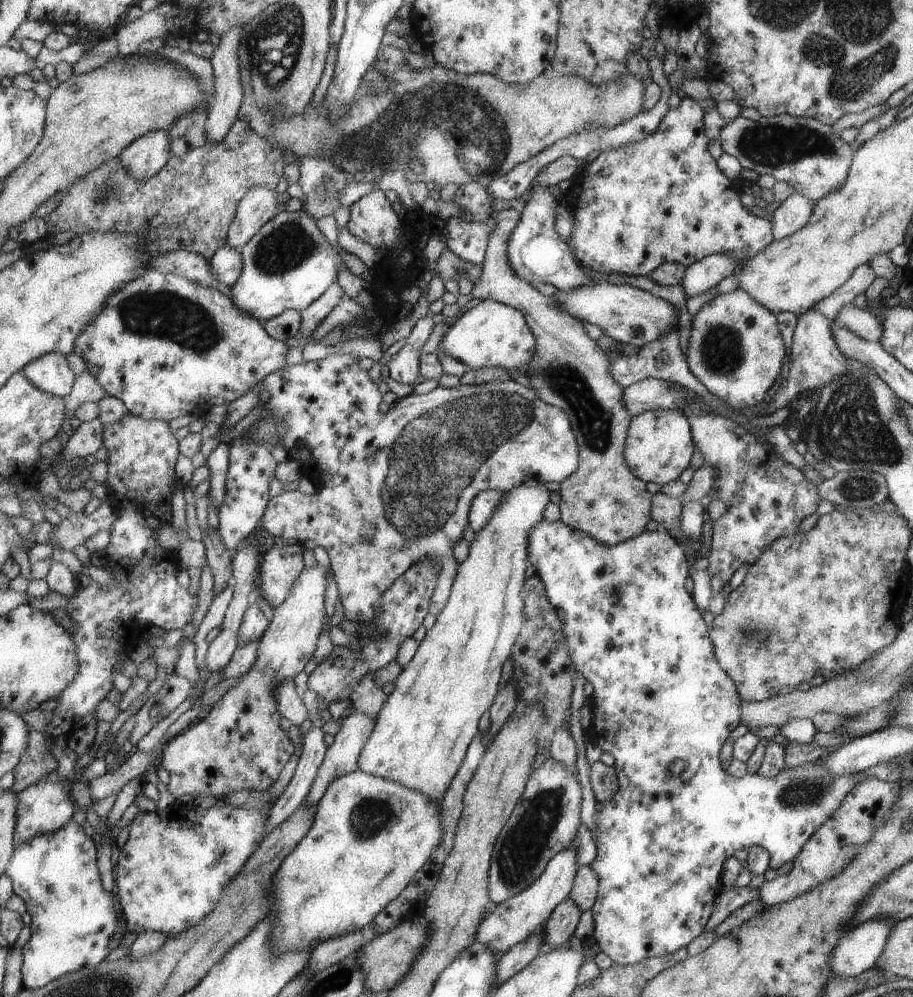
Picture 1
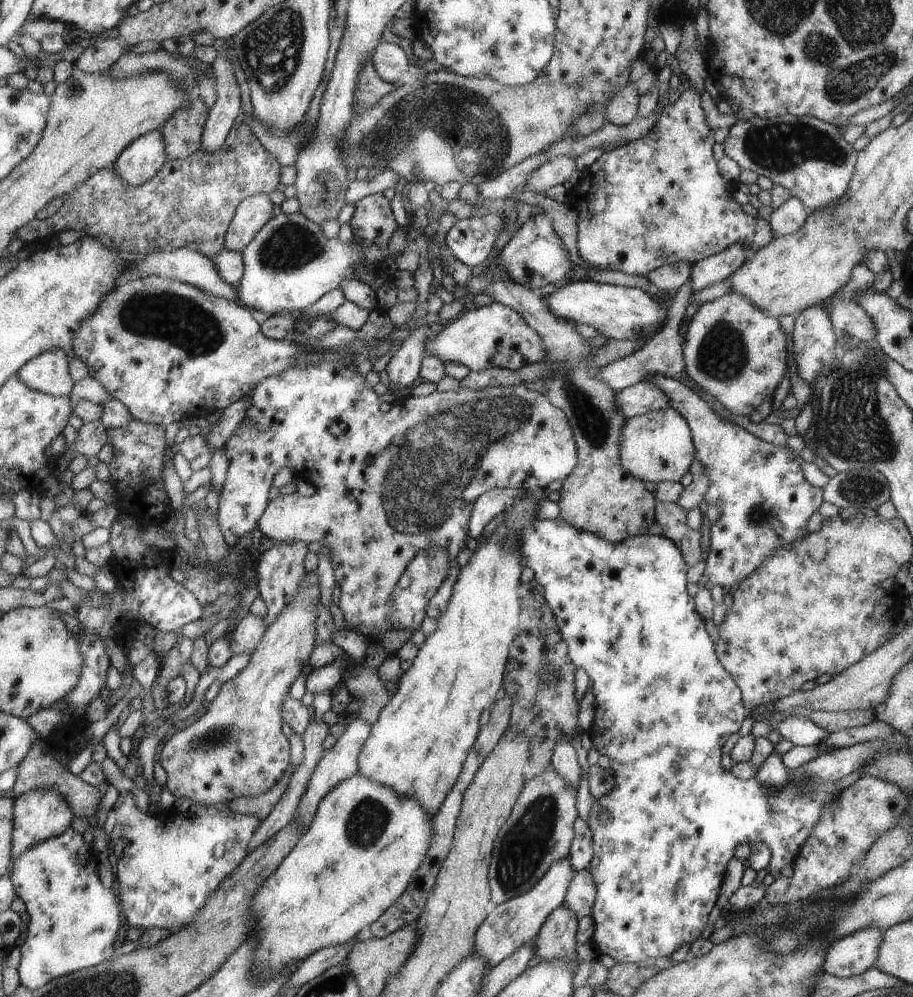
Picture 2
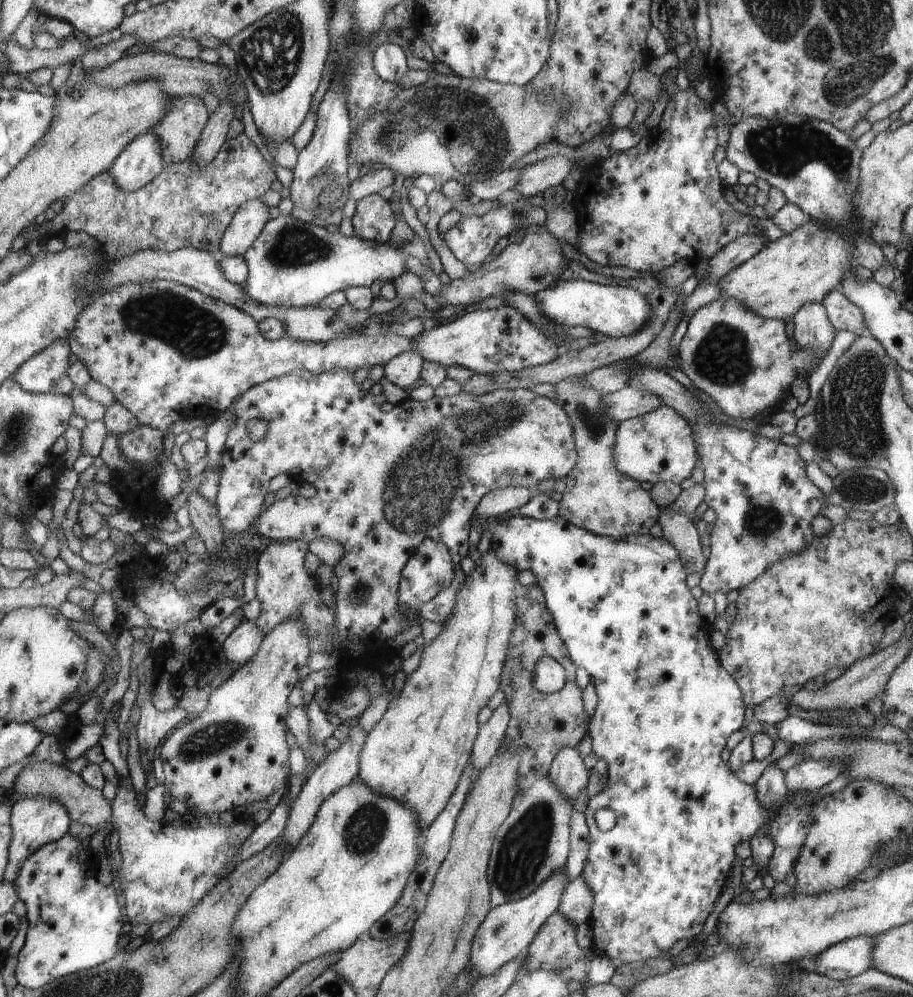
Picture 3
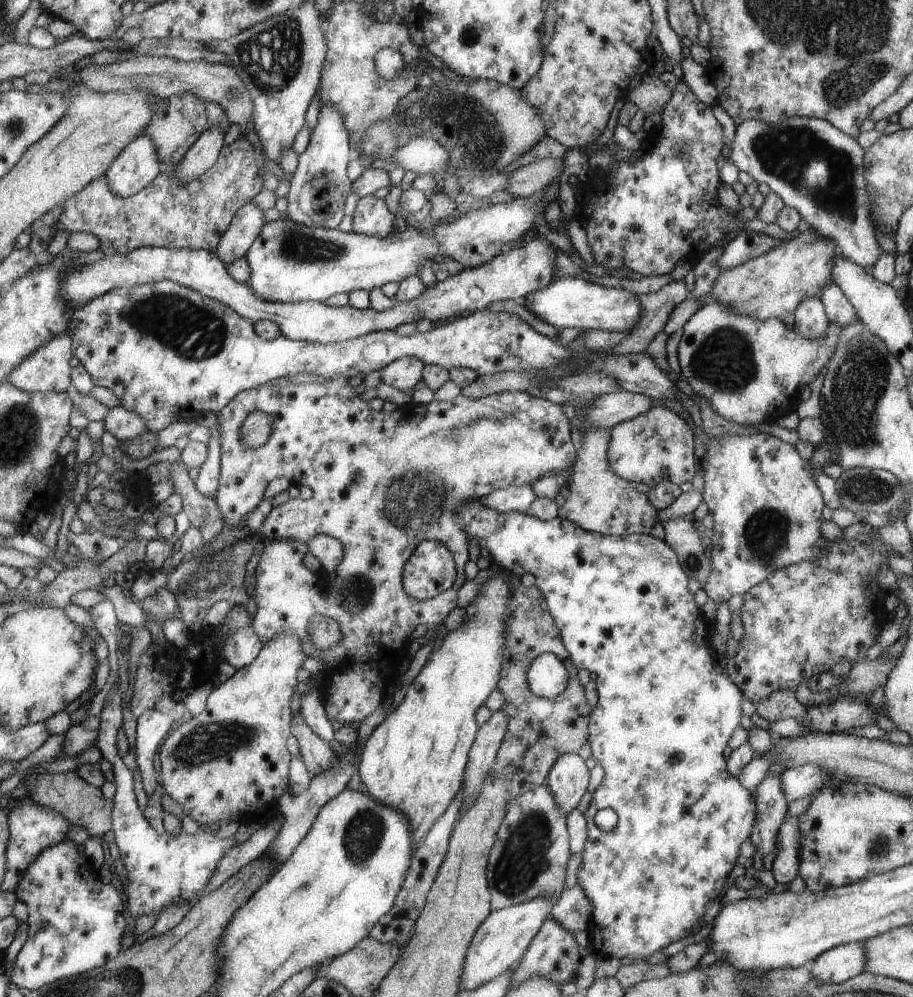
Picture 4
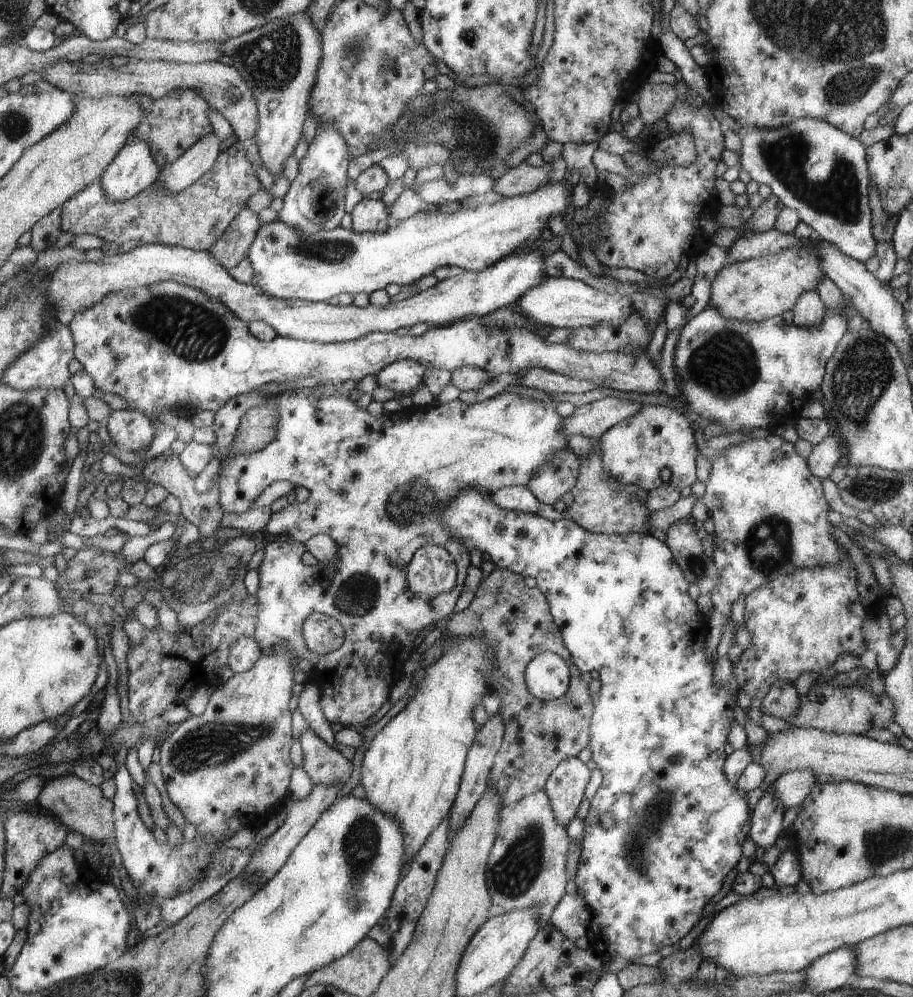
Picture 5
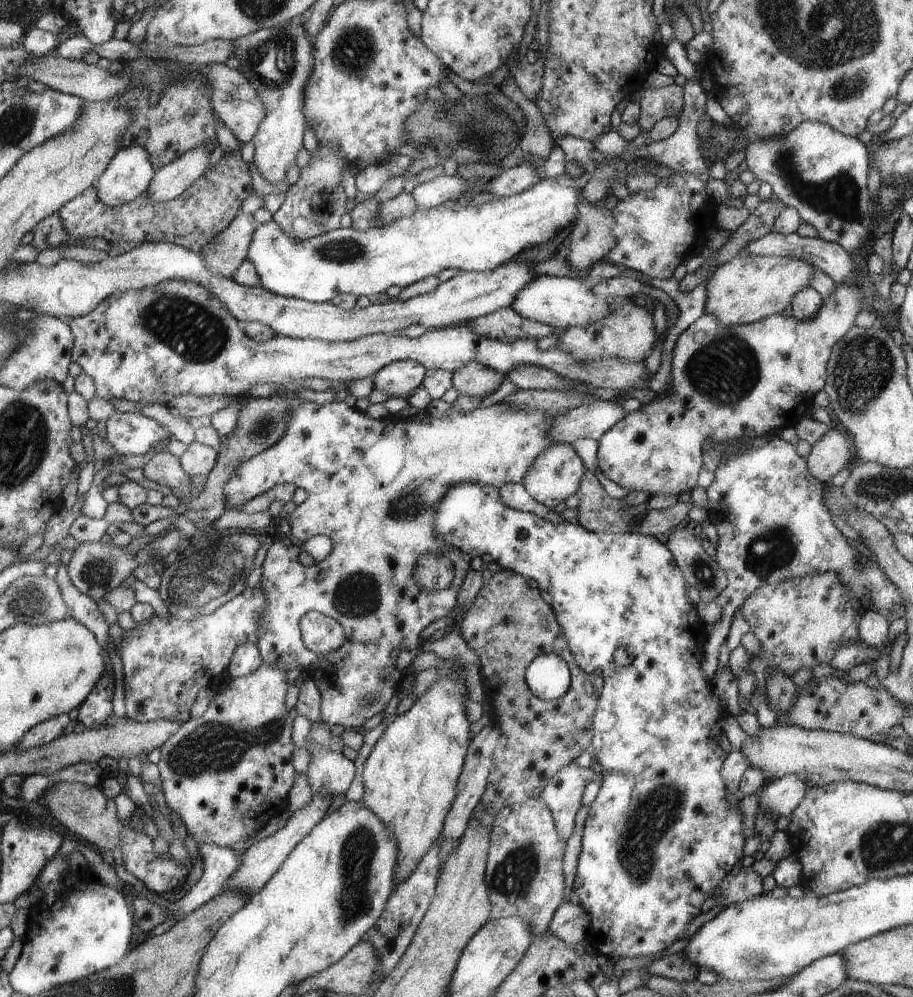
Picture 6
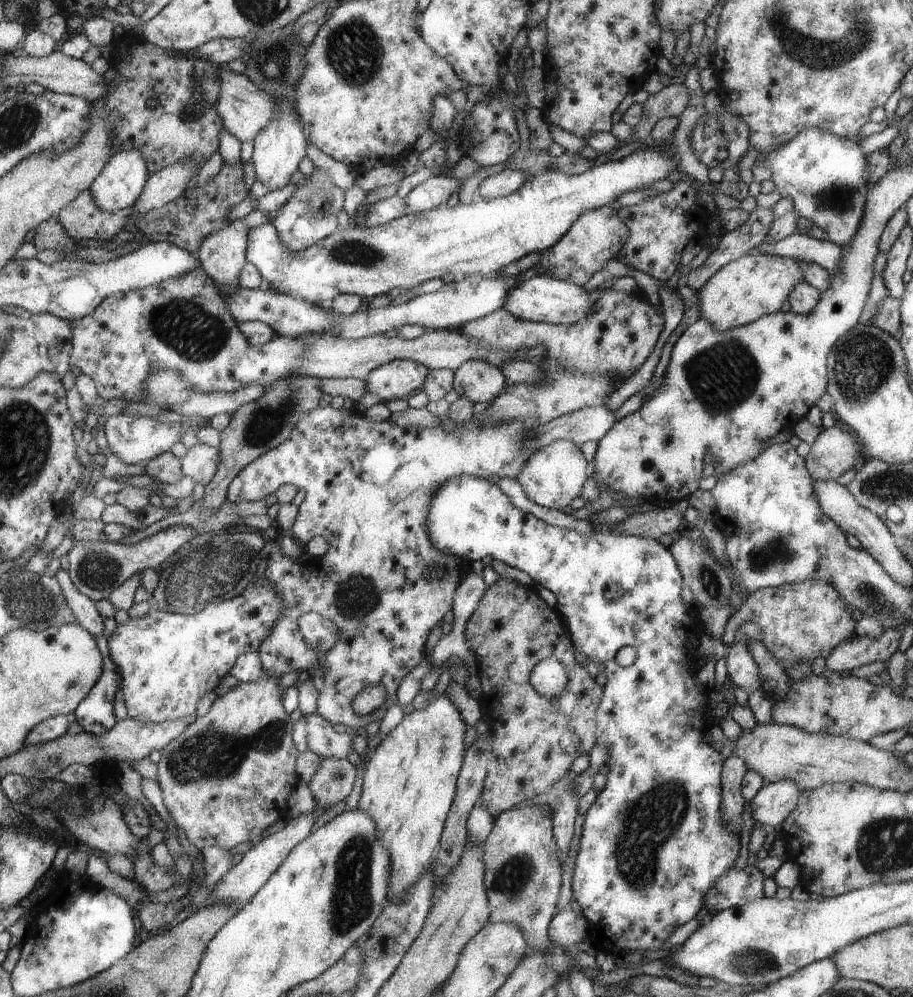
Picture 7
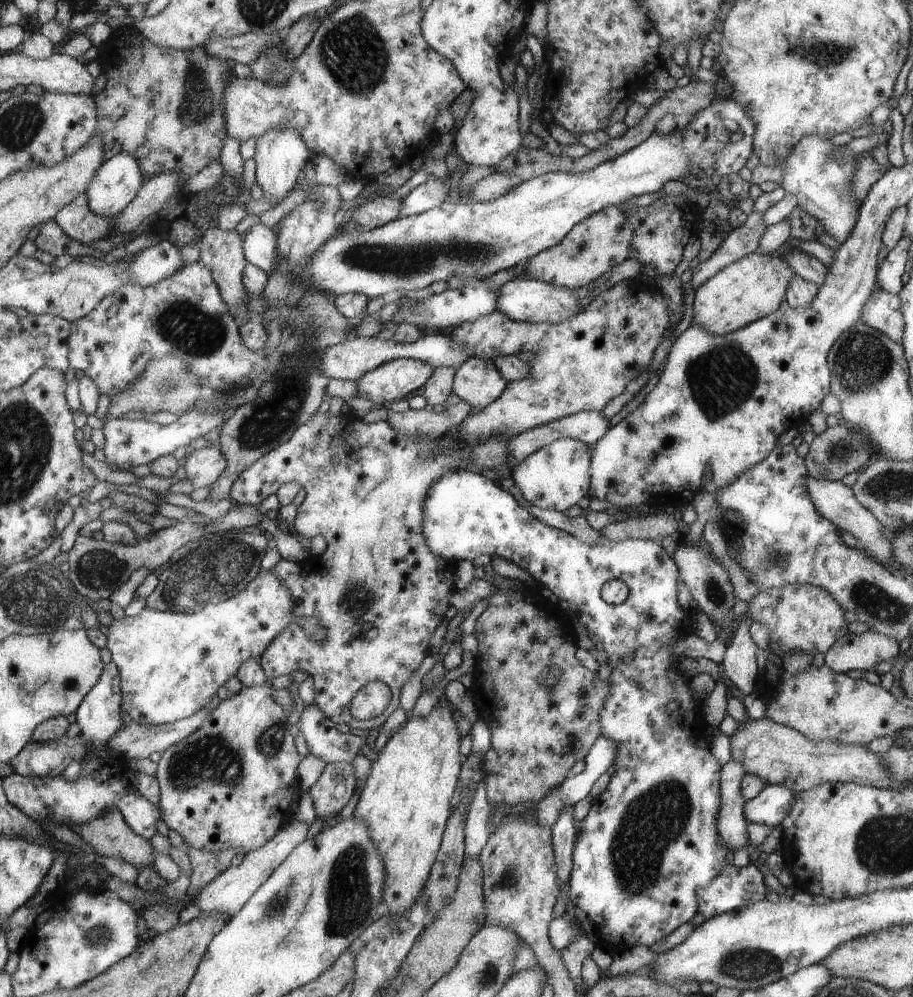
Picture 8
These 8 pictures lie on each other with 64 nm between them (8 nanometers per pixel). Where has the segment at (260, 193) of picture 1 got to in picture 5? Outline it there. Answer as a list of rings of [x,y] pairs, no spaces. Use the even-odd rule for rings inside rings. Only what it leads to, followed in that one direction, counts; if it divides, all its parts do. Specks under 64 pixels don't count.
[[[245,207],[229,224],[228,230],[207,251],[229,272],[241,260],[247,258],[248,250],[260,230],[261,224],[258,221],[257,213]]]

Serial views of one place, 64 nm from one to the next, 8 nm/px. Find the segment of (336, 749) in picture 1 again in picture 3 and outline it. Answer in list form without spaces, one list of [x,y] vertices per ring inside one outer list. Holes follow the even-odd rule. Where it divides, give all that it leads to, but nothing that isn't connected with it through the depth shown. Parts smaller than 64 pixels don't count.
[[[359,725],[352,727],[350,738],[346,742],[341,743],[338,750],[328,753],[321,764],[313,772],[309,773],[301,791],[289,806],[288,820],[281,834],[281,840],[284,845],[288,845],[288,851],[292,850],[302,840],[306,832],[308,832],[308,829],[314,822],[318,809],[325,800],[337,790],[340,790],[340,788],[350,784],[360,774],[361,751],[364,750],[364,744],[367,738],[368,735]]]

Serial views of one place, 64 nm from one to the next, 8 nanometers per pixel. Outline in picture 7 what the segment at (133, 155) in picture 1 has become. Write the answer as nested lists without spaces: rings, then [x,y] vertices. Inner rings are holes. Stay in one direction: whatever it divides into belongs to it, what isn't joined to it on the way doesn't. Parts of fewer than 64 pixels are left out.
[[[137,150],[120,151],[108,159],[88,190],[100,209],[115,213],[137,202],[150,174],[145,157]]]

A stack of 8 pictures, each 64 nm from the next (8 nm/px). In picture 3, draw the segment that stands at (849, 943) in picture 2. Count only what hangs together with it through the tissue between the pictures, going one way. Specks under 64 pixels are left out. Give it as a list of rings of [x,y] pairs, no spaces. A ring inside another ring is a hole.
[[[856,937],[835,944],[814,960],[814,973],[843,981],[871,968],[874,937]]]

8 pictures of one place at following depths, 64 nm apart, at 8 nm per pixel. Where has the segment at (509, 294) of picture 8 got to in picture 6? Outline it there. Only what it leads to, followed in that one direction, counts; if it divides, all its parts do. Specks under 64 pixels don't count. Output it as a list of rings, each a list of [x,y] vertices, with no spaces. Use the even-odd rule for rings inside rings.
[[[538,275],[516,293],[508,308],[526,319],[552,325],[557,329],[584,326],[604,318],[611,311],[609,302],[603,296],[596,296],[592,288],[586,285],[585,282],[568,276]]]

